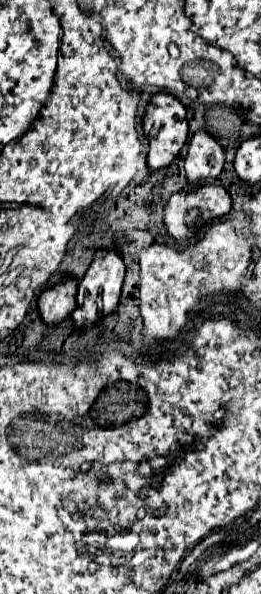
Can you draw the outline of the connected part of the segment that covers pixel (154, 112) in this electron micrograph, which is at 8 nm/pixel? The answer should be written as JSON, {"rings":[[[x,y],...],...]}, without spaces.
{"rings":[[[155,94],[147,106],[143,130],[149,140],[149,168],[167,168],[187,142],[185,106],[175,96]]]}

